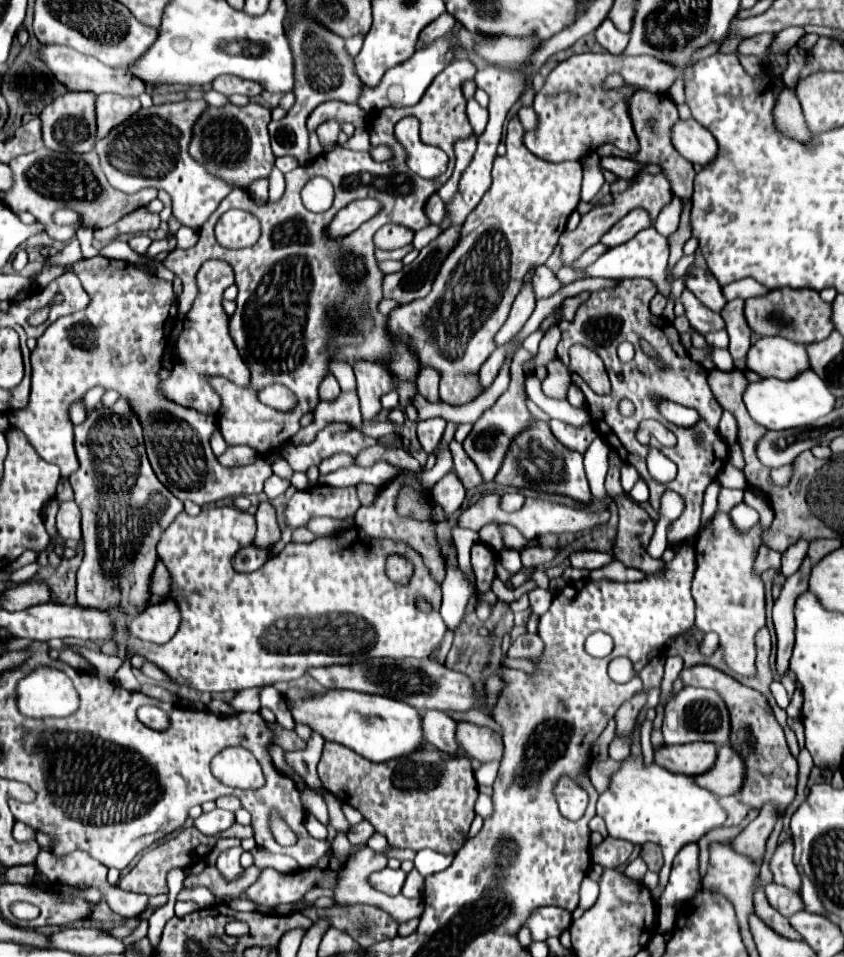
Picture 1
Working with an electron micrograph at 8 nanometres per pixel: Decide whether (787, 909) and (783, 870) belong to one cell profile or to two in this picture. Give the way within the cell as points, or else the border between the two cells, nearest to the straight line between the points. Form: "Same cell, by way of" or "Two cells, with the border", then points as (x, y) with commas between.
Two cells, with the border (772, 880), (776, 884), (781, 884), (787, 886), (788, 888), (791, 888), (792, 890), (799, 891)

